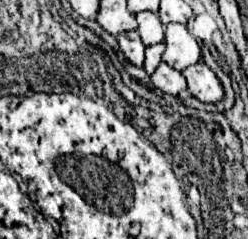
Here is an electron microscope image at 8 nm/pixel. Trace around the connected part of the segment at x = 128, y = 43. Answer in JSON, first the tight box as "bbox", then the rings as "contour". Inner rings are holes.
{"bbox":[117,31,145,67],"contour":[[[125,31],[125,33],[119,33],[117,35],[117,41],[119,41],[119,47],[121,51],[125,53],[125,57],[137,65],[137,67],[143,67],[143,59],[145,59],[145,45],[139,37],[137,31]]]}

